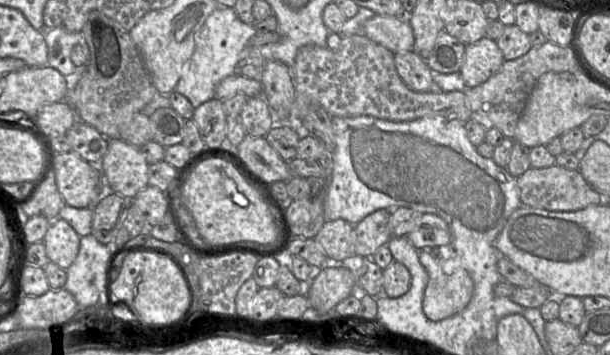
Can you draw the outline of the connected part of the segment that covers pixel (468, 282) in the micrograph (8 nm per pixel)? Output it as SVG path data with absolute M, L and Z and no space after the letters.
M424 249L419 250L419 259L429 276L422 303L426 317L437 322L461 312L469 304L474 291L474 282L468 271L460 267L447 274L443 271L441 259L436 259Z

